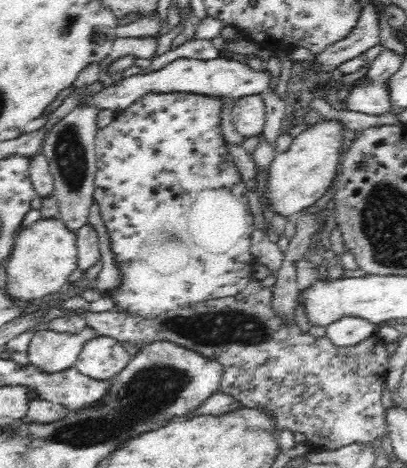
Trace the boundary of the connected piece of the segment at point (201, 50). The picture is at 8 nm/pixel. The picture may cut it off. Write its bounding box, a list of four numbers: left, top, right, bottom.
[140,38,220,73]

